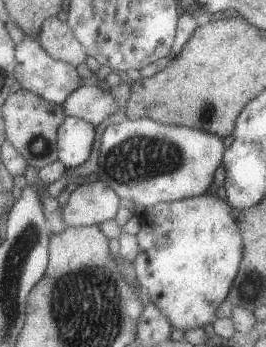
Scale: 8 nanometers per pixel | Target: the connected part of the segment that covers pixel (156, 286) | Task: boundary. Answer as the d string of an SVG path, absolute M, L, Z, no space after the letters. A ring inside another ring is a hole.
M206 192L198 197L187 197L166 203L157 203L139 211L140 230L137 237L138 253L132 265L137 283L149 296L149 300L166 316L174 328L184 331L203 327L216 318L217 307L226 301L230 286L238 273L243 241L232 208Z

